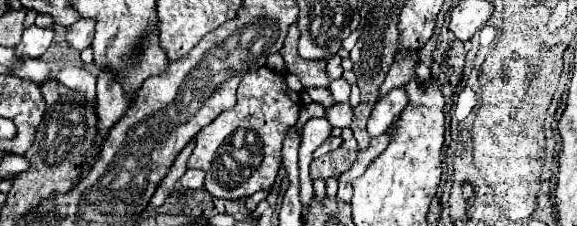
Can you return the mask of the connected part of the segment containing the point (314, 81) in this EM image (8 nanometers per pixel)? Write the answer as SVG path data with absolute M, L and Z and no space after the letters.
M296 23L290 25L290 31L286 35L284 47L280 49L280 55L286 61L288 73L294 73L300 77L304 87L330 87L330 79L326 75L326 59L320 61L304 61L298 57L298 39L300 39L300 29Z

